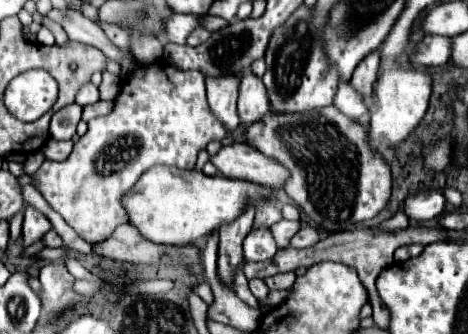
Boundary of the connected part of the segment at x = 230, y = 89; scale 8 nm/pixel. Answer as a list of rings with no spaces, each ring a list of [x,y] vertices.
[[[206,79],[210,111],[224,125],[228,133],[234,133],[240,123],[238,113],[236,113],[238,83],[240,79]]]

